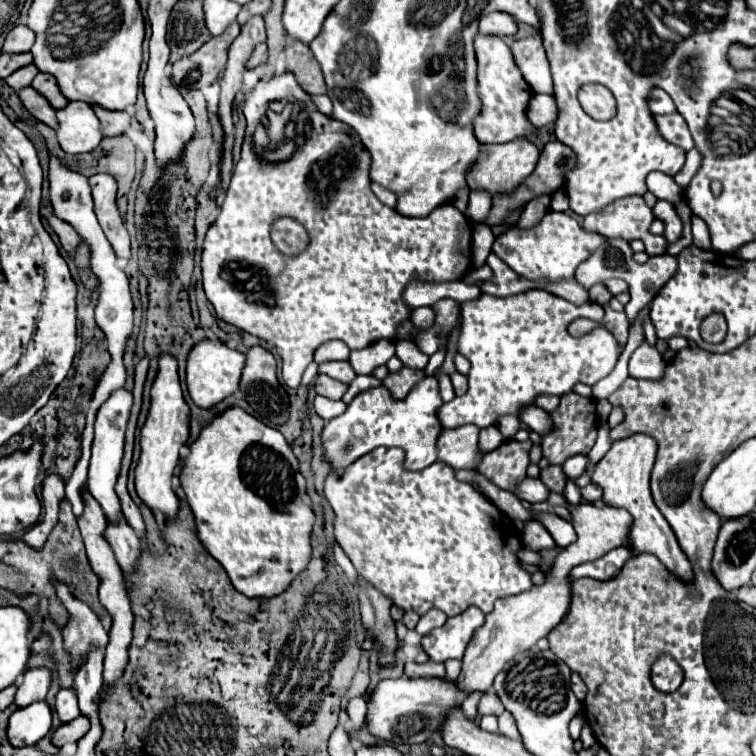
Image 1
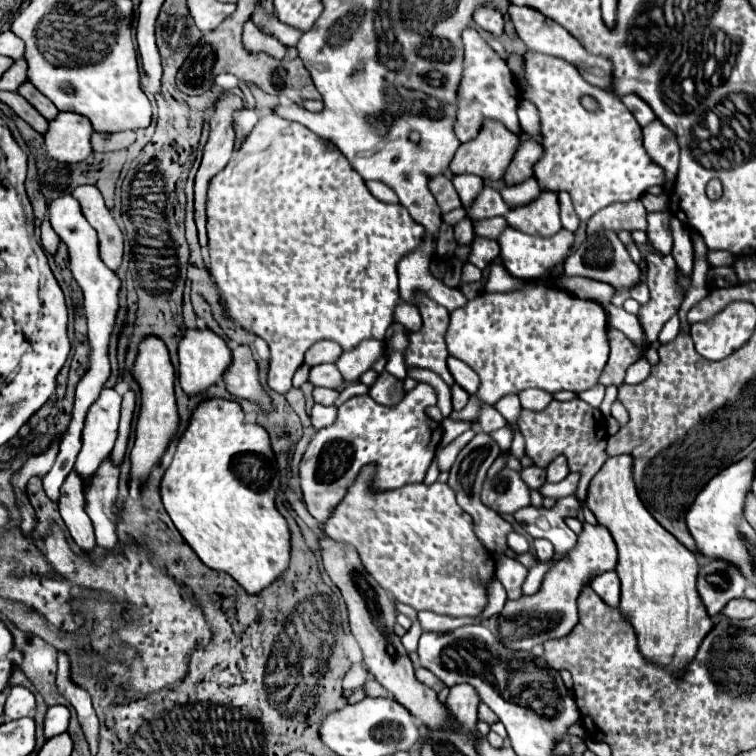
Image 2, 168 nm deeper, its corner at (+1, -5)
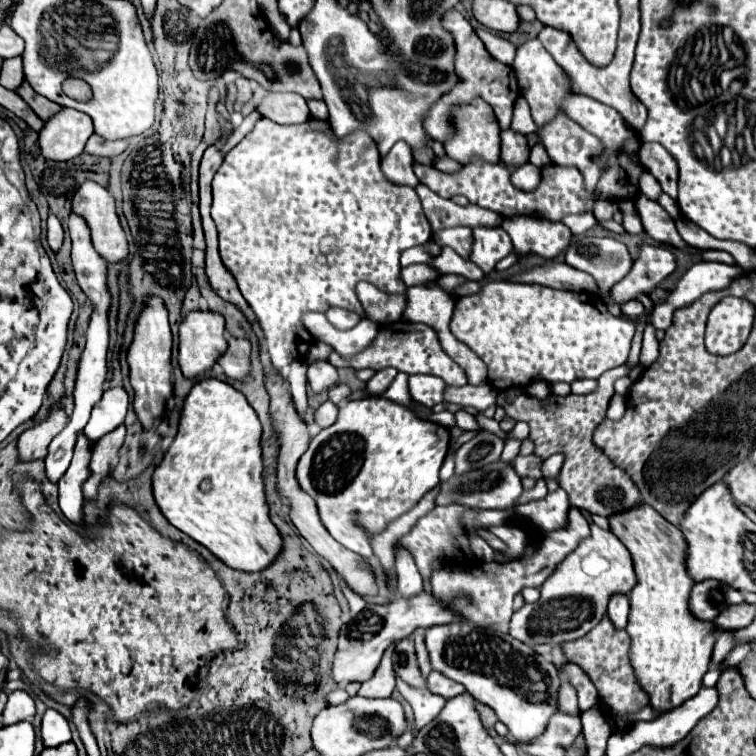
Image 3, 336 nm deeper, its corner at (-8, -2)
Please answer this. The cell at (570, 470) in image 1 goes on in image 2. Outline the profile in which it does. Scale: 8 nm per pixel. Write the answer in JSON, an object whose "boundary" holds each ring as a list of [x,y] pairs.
{"boundary":[[[565,456],[555,458],[547,466],[547,482],[561,482],[567,474],[569,474],[569,466],[567,466],[567,458]]]}

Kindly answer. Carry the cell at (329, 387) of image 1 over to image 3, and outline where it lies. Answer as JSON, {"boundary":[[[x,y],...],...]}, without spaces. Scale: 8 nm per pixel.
{"boundary":[[[340,383],[340,385],[336,385],[336,387],[332,387],[330,391],[328,391],[328,395],[330,395],[330,401],[332,403],[340,403],[340,401],[344,401],[348,395],[350,395],[352,391],[350,391],[350,387],[346,385],[346,383]]]}

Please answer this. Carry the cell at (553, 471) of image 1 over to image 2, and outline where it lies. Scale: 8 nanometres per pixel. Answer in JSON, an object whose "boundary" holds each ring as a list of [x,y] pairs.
{"boundary":[[[537,466],[523,468],[521,478],[527,482],[527,486],[529,486],[529,488],[539,490],[539,488],[545,484],[545,470],[543,470],[543,468],[537,468]]]}

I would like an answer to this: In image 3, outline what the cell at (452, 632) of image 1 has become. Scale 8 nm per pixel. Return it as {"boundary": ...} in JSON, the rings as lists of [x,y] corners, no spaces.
{"boundary":[[[448,623],[428,627],[424,643],[430,655],[430,665],[448,679],[462,683],[464,689],[478,701],[494,709],[498,719],[518,741],[530,741],[542,735],[550,715],[556,709],[560,687],[558,669],[542,655],[518,639],[498,633],[492,627],[474,623]]]}

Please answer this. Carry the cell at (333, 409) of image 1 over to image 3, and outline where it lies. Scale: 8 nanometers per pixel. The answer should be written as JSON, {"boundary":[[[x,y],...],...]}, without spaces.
{"boundary":[[[326,401],[324,405],[320,405],[314,413],[314,421],[324,429],[324,427],[330,427],[334,421],[336,421],[336,415],[338,415],[338,407],[332,403],[332,401]]]}

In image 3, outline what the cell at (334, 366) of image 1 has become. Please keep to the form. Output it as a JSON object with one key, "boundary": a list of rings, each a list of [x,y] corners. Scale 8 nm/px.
{"boundary":[[[314,361],[308,365],[308,383],[314,393],[320,393],[338,383],[338,371],[328,361]]]}

